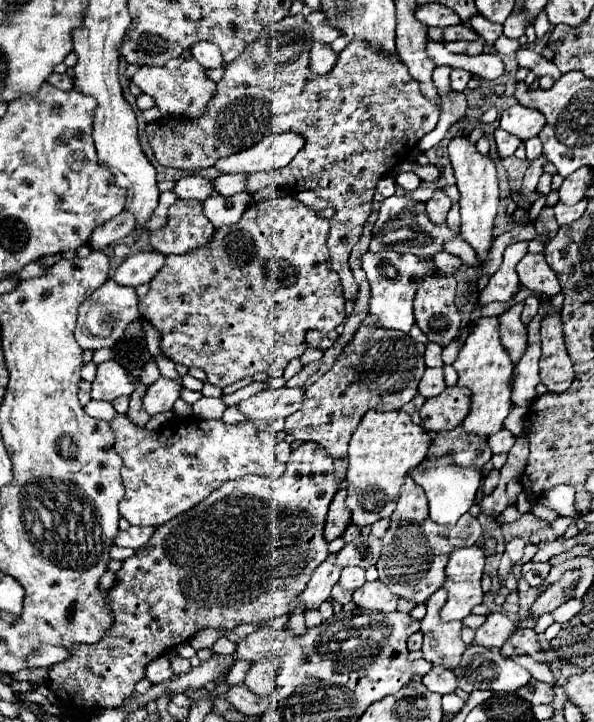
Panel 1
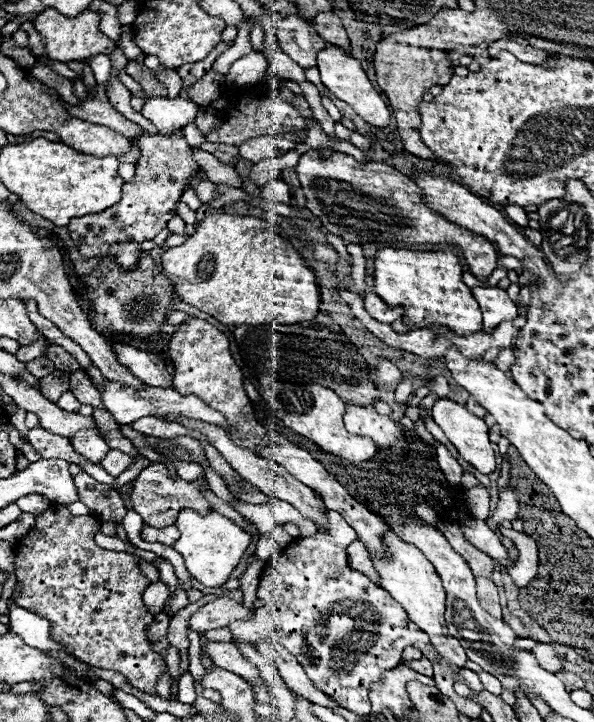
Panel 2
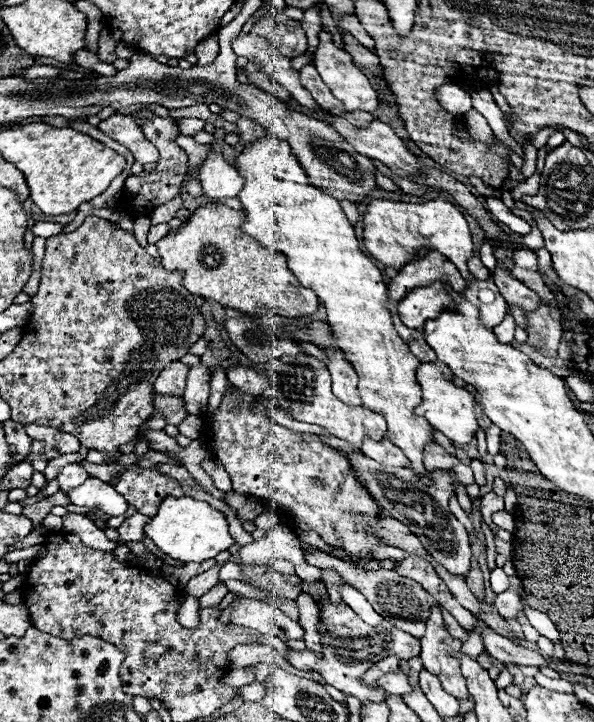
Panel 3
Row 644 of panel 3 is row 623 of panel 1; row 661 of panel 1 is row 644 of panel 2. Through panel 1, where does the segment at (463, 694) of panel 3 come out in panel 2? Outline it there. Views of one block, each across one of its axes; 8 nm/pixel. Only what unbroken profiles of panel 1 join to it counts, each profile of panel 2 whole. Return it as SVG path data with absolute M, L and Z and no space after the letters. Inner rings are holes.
M388 530L388 534L384 534L384 542L388 544L388 558L386 560L374 560L376 570L380 572L382 578L382 588L386 592L390 592L390 596L400 602L408 614L408 618L430 636L430 646L448 662L452 662L456 666L456 670L460 670L466 662L466 652L460 646L460 642L452 636L446 636L444 630L446 628L446 620L444 620L444 612L446 612L446 594L442 588L442 580L436 574L434 566L426 560L426 556L412 544L402 542L392 530Z

